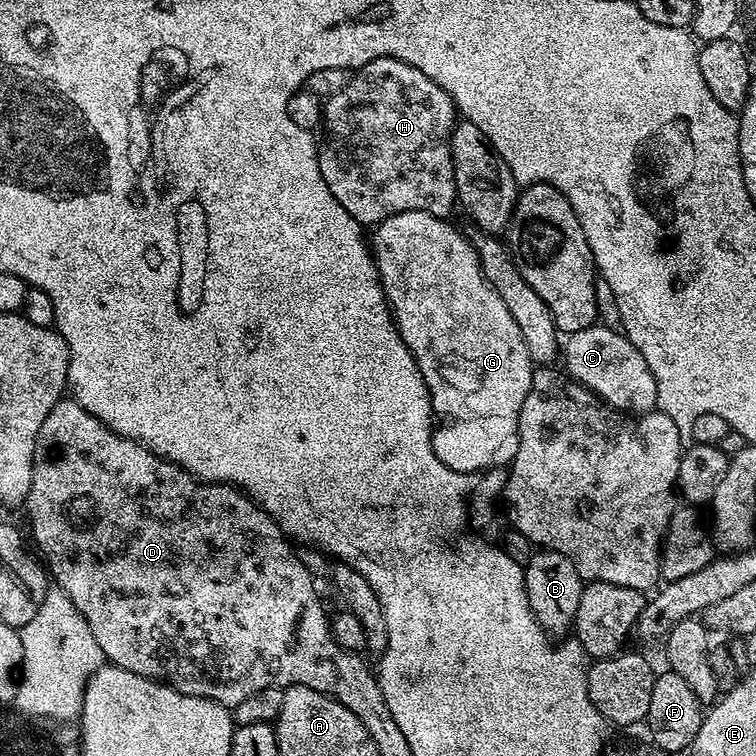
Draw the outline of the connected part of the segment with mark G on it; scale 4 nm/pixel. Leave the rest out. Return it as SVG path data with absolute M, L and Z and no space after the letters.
M422 210L394 214L371 229L370 247L372 257L376 260L376 269L380 275L380 285L385 298L388 299L388 307L392 310L392 321L396 324L402 342L406 342L406 346L426 382L428 392L432 396L434 454L446 466L450 466L450 470L483 474L487 468L502 468L511 465L513 458L518 454L518 422L520 421L522 402L526 402L526 394L530 390L534 365L530 354L526 354L526 342L522 342L522 333L518 330L518 322L514 322L514 314L510 314L510 310L506 310L506 306L502 302L502 298L498 298L494 286L490 286L490 282L486 282L471 239L467 235L463 236L454 225L448 223L452 222L443 216L435 216Z

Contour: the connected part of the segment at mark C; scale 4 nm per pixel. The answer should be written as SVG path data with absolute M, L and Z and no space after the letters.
M594 323L586 330L571 333L563 341L562 360L563 356L567 375L619 412L639 414L657 407L654 376L642 354L638 354L623 331Z

